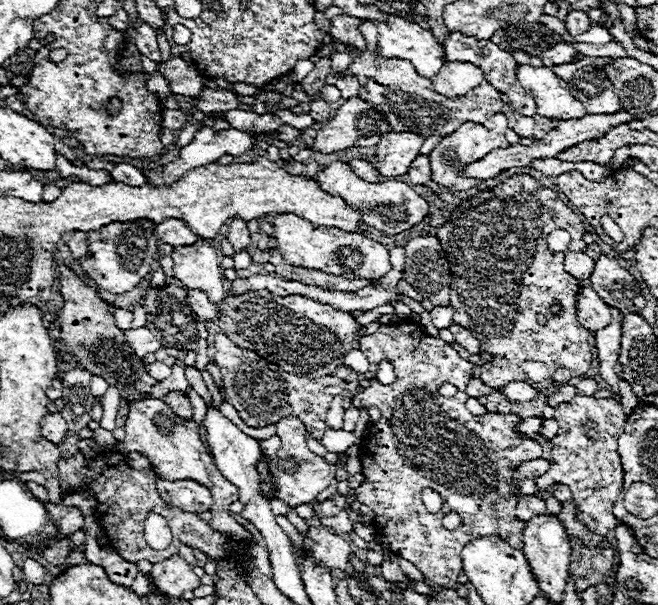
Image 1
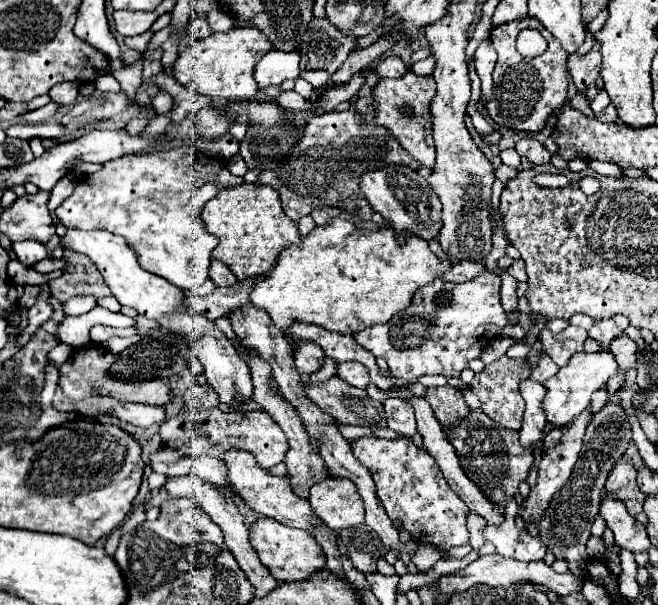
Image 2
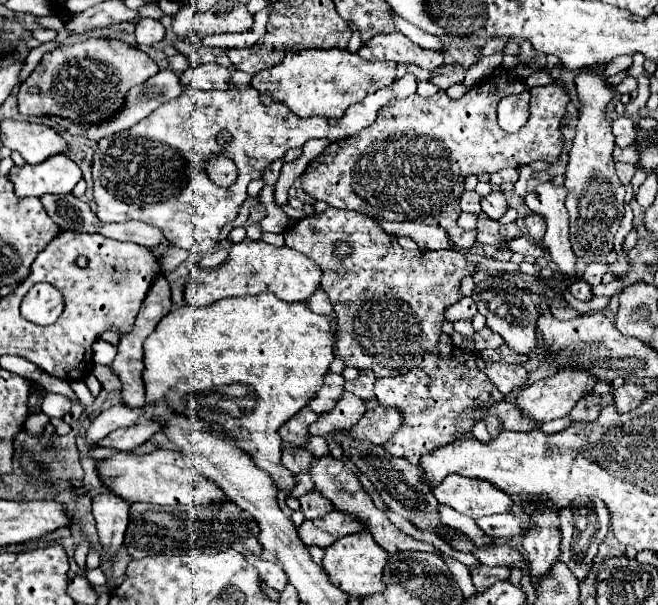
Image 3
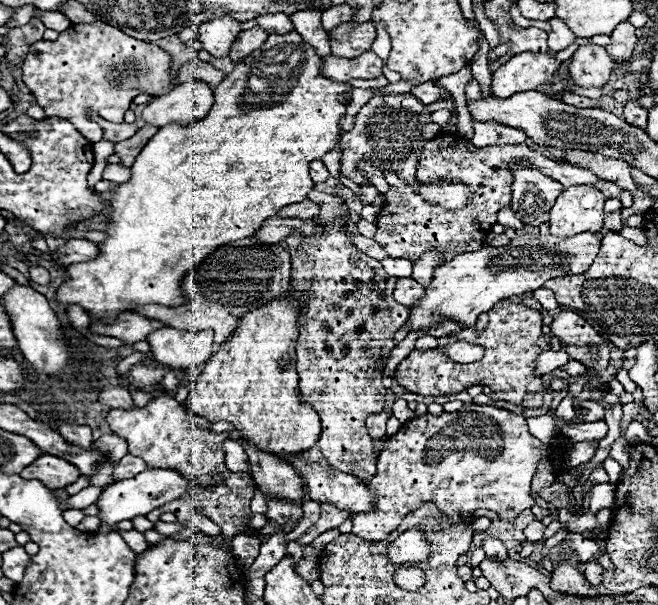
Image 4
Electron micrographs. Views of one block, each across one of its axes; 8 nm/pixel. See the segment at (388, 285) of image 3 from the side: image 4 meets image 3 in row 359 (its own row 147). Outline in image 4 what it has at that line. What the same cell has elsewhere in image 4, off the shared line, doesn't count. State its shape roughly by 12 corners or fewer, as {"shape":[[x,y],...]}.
{"shape":[[414,94],[374,96],[340,138],[340,172],[368,160],[416,184],[440,128]]}

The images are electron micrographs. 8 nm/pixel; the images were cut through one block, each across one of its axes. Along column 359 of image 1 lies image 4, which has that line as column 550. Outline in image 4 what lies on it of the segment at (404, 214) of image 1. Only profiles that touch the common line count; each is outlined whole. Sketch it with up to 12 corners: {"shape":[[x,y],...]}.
{"shape":[[514,158],[512,210],[548,222],[562,184]]}

